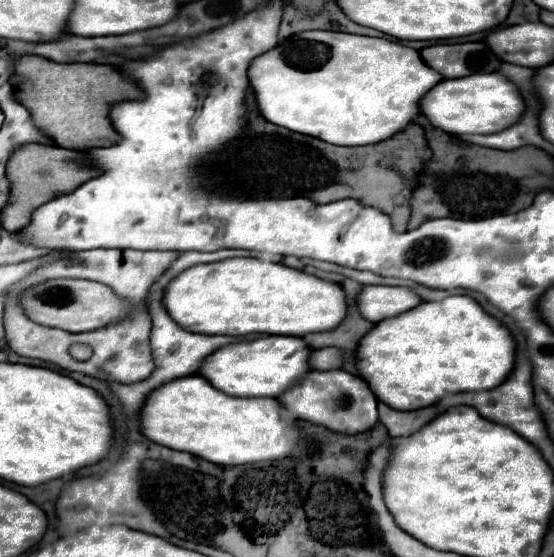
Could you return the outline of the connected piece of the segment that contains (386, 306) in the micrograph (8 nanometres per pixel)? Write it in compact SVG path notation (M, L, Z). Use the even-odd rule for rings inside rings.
M364 286L358 308L360 314L370 322L382 322L394 316L400 316L404 312L414 310L424 300L416 296L410 288L392 288L392 286Z

